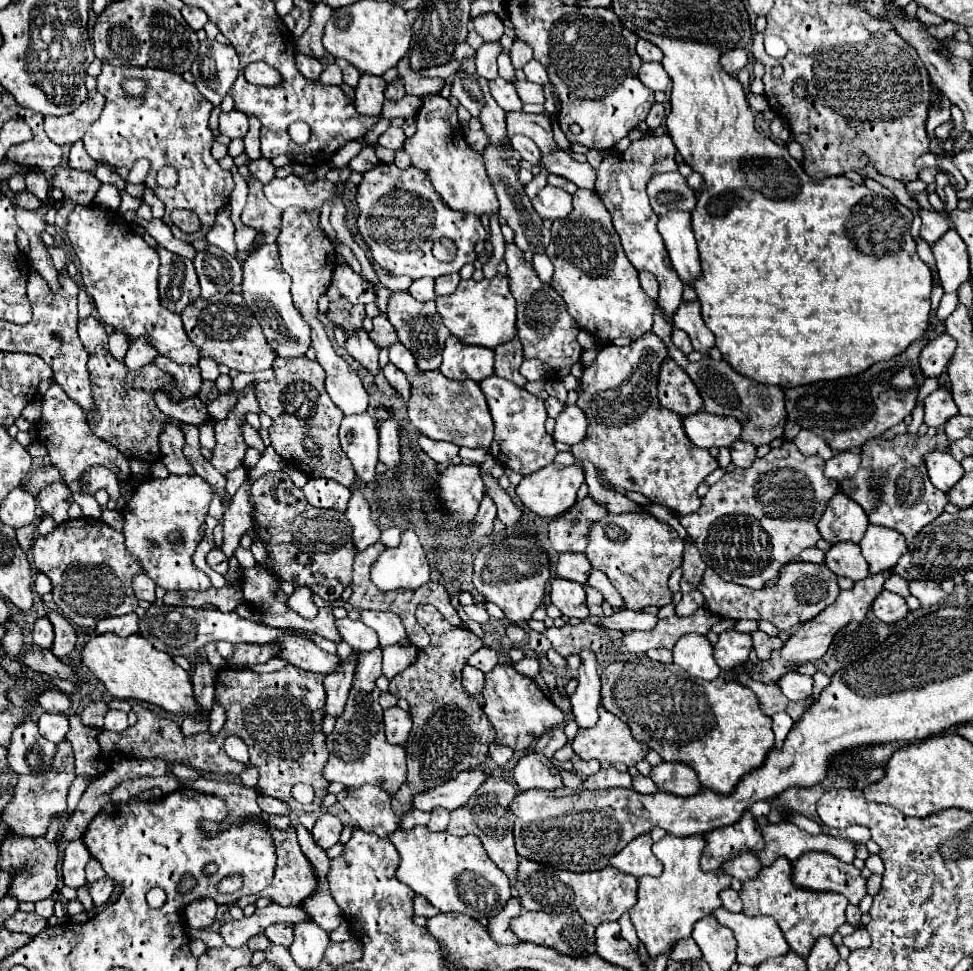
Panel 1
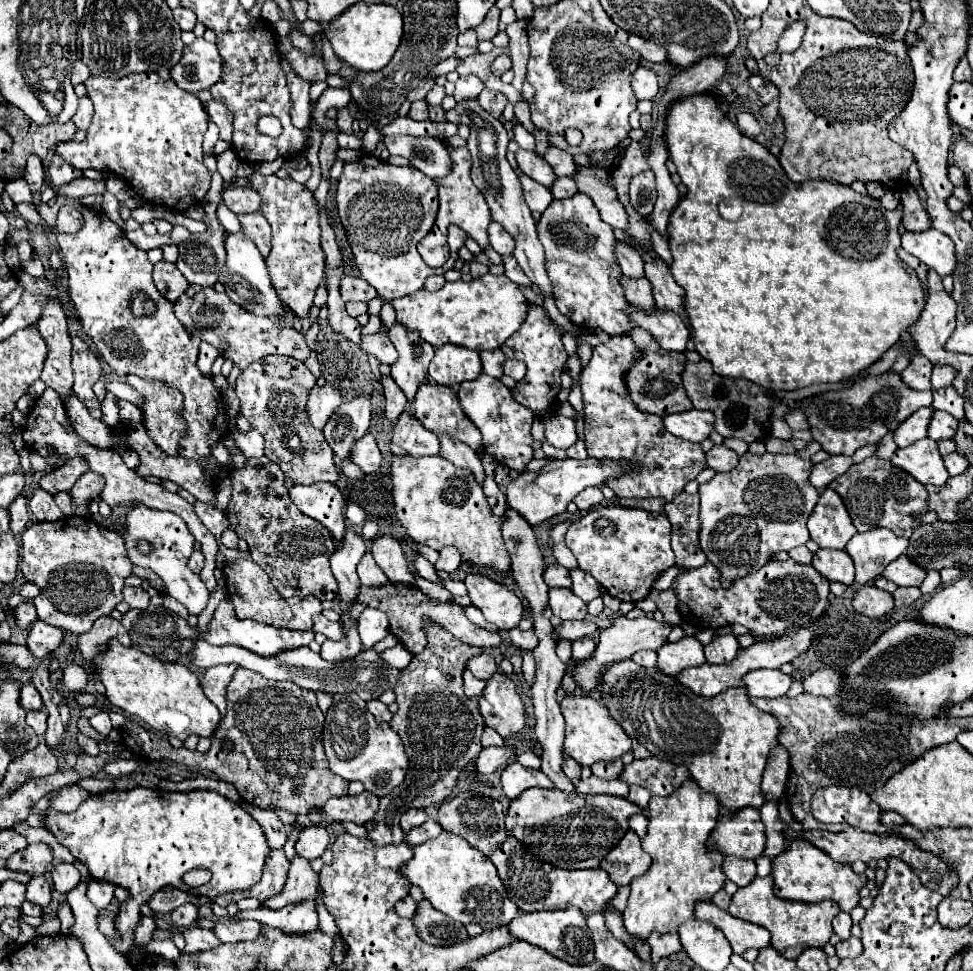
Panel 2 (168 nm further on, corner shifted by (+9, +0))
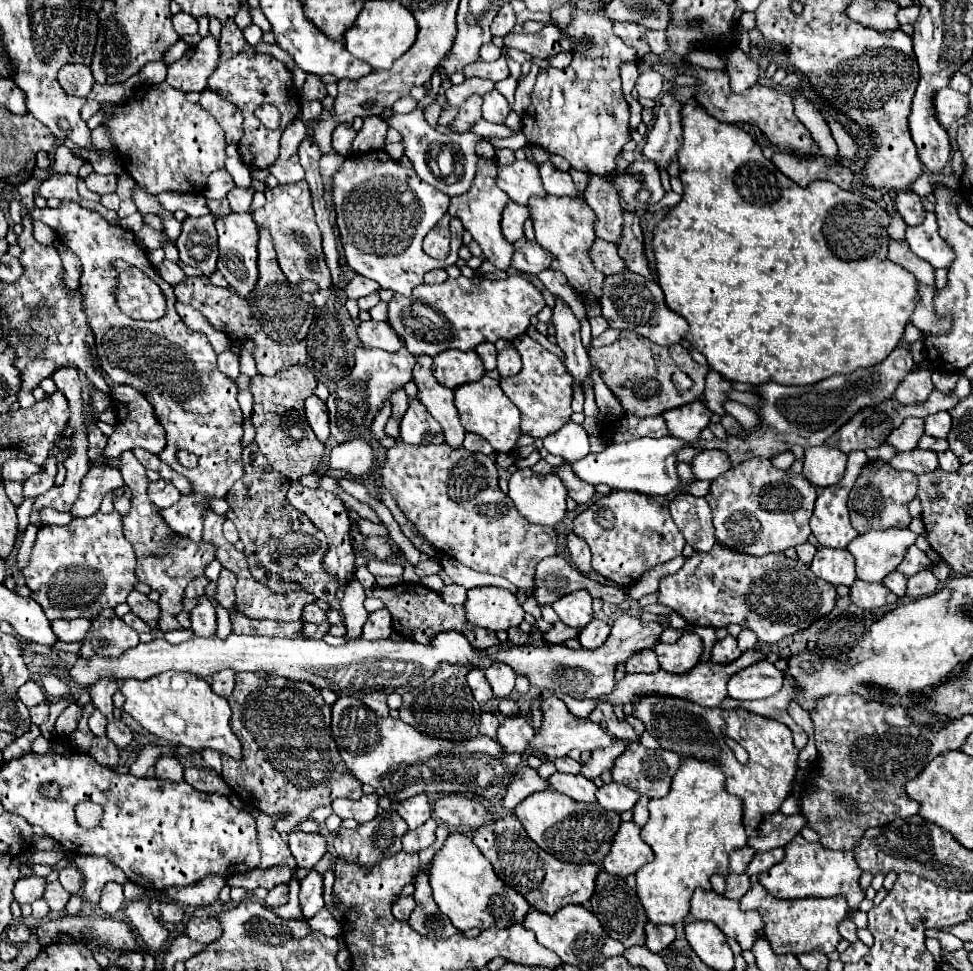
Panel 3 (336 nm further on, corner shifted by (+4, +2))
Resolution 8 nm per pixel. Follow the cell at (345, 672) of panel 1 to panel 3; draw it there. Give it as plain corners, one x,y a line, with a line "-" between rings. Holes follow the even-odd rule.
355,576
349,578
349,582
343,586
343,598
341,598
341,614
343,614
343,624
347,628
345,640
361,638
363,624
369,616
369,612
363,606
363,600
365,600
365,588

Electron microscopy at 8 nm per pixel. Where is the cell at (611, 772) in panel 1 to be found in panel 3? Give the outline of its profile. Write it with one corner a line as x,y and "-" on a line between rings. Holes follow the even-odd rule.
617,782
603,784
601,788
597,788
597,802
607,810
615,810
615,812
631,810
637,800
639,800
639,794
633,788

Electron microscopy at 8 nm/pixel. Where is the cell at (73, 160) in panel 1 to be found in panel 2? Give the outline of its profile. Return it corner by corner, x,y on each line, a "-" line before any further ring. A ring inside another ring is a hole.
60,156
52,158
48,174
50,174
50,184
48,186
52,186
52,190
56,190
56,192
62,188
62,184
70,184
72,180
76,180
76,178
82,176
80,170
72,168
70,164
66,164

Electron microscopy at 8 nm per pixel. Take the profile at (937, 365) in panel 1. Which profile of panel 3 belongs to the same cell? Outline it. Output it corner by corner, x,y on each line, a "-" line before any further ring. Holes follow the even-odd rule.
917,368
913,370
899,386
895,392
895,398
901,404
917,404
923,402
929,392
933,392
933,382
931,382
931,370
929,368

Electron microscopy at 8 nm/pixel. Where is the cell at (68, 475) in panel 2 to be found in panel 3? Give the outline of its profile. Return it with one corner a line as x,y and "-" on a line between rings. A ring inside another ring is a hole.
113,386
111,390
111,398
117,408
117,424
115,424
115,432
109,438
105,450
103,450
103,458
113,458
119,456
121,452
129,450
129,448
145,448
153,454
159,454
165,446
167,446
167,438
165,438
165,428
161,426
161,422
155,416
155,410
151,406
151,402
145,398
143,392
131,388
131,386

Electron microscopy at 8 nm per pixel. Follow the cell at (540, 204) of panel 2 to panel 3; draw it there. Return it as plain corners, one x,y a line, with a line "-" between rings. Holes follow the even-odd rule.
517,160
509,166
499,166
497,184
503,192
507,192
507,196
513,202
523,206
529,204
531,196
541,196
541,198
547,196
541,178
537,174
537,164
529,160
521,160
521,162

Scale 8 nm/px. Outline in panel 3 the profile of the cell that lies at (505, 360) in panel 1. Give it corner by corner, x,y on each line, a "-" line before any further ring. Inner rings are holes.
483,342
481,346
475,348
475,352
481,356
487,372
489,372
489,370
495,370
495,366
497,366
497,348
495,348
495,344

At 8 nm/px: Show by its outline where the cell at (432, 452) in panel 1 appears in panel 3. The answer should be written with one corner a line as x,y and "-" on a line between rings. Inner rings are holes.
417,400
409,402
409,410
401,420
399,438
407,444
443,444
441,426
437,426
437,420

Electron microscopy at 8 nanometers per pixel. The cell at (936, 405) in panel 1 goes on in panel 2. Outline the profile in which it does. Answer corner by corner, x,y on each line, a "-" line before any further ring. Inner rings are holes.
920,408
916,414
912,414
908,420
904,420
904,424
900,424
900,428
894,430
894,442
904,448
914,444
916,440
926,438
926,430
928,430
928,420
932,418
932,408

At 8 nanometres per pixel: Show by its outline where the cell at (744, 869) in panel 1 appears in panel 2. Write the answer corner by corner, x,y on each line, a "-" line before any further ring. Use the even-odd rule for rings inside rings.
728,856
724,862
724,874
728,880
732,880
736,886
744,888
752,882
752,878
756,876
756,864
754,860
746,860
746,858
736,858
736,856

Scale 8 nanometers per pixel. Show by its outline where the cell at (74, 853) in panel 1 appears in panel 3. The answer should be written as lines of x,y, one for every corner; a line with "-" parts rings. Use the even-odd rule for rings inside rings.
67,864
59,870
59,882
69,894
77,894
81,890
81,872
73,864

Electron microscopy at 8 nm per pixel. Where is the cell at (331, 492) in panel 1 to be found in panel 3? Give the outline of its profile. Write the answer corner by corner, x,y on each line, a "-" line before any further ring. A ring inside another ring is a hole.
291,482
291,488
287,492
287,500
297,508
301,510
303,514
307,514
311,518
311,522
315,526
319,526
327,540
329,540
329,552
325,554
323,558
323,568
333,574
339,584
343,586
351,576
353,576
353,564
355,564
355,550
353,550
353,544
351,544
351,518
349,518
349,512
345,510
341,498
333,492
325,492
325,490
311,490
307,486
303,486
301,482

